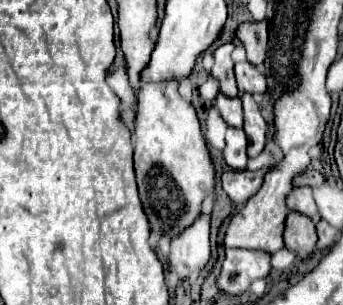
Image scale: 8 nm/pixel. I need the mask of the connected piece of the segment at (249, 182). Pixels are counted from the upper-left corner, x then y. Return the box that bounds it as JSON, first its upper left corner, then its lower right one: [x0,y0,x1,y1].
[220,170,266,204]

